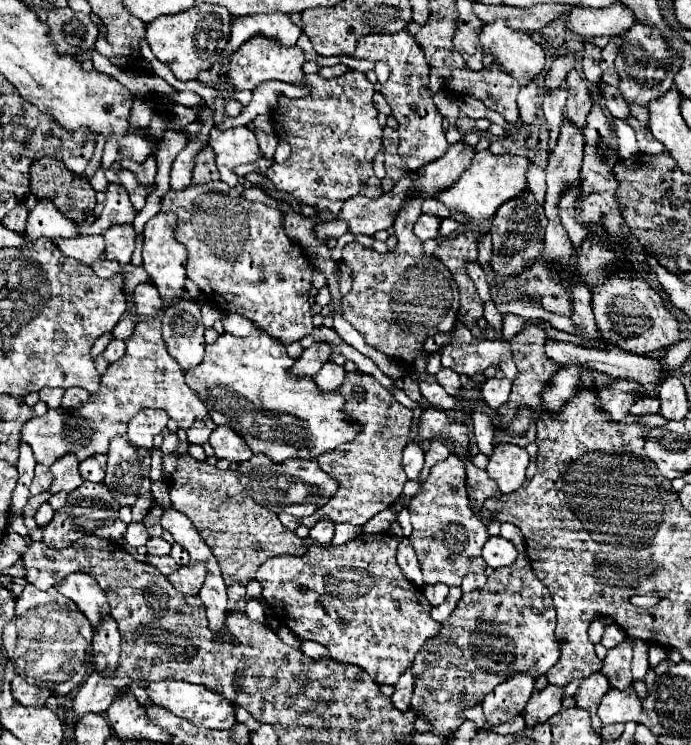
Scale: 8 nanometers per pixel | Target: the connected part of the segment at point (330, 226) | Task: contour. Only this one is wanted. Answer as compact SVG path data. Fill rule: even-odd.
M321 222L321 224L315 224L315 236L319 242L327 242L329 238L339 238L347 232L347 226L345 224L339 224L339 222Z

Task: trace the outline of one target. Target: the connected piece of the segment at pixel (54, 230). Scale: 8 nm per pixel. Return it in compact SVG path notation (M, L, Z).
M39 200L39 204L29 212L29 224L25 232L31 236L31 240L37 240L37 238L55 240L55 238L81 236L77 232L75 222L63 218L61 212L55 210L49 200Z

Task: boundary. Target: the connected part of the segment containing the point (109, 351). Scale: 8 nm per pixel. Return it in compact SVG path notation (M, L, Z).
M111 340L109 346L103 350L103 356L105 360L111 364L111 362L117 362L125 352L125 342L123 340Z

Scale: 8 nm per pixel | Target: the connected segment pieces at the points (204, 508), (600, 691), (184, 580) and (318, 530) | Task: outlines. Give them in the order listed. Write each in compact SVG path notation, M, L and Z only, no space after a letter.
M179 456L177 470L169 478L169 492L173 508L185 512L193 526L199 530L207 546L219 560L225 584L247 584L255 578L257 568L271 556L307 552L307 542L287 530L275 512L255 504L239 484L235 470L219 470L215 464L199 462L191 456Z
M595 672L595 676L583 680L583 684L579 686L577 694L573 696L573 698L575 698L575 706L579 706L579 708L590 712L593 722L592 727L593 724L597 724L597 720L601 722L597 716L597 706L599 706L599 700L603 698L603 694L605 694L609 688L611 688L611 686L609 686L605 674Z
M189 564L189 566L181 566L177 572L167 576L169 582L185 594L197 594L201 584L205 580L205 566L197 566L197 564Z
M321 520L309 530L309 538L319 544L329 544L333 540L333 532L335 532L335 524L329 520Z

